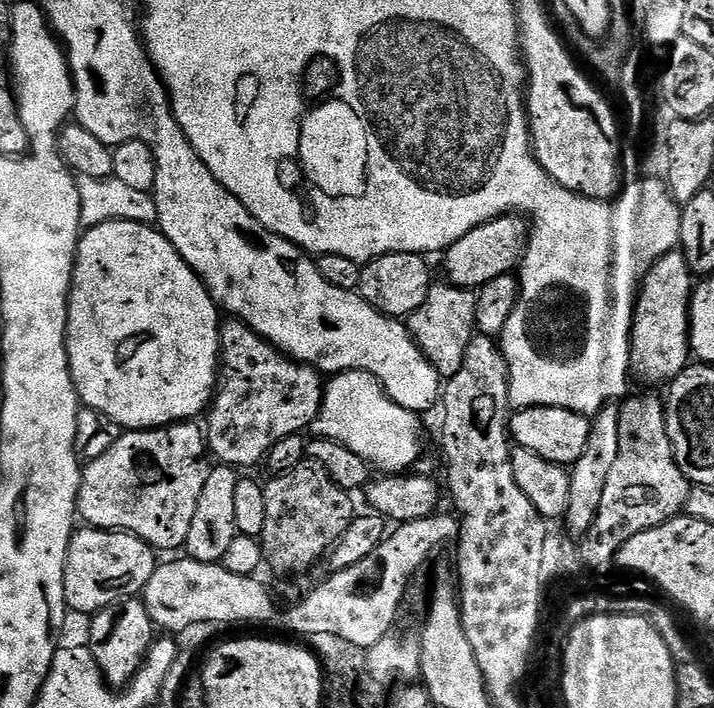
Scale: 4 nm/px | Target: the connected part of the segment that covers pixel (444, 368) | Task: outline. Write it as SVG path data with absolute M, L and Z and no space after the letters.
M434 282L428 287L426 300L406 320L408 333L424 357L442 378L458 374L466 346L470 346L476 327L476 292L447 282Z

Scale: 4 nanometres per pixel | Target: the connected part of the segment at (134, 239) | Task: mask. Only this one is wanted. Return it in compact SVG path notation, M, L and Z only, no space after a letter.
M115 220L102 222L98 226L87 229L80 237L80 245L76 247L76 265L72 271L72 289L68 291L68 329L64 345L68 351L68 369L76 387L76 395L80 397L83 407L93 408L124 430L147 430L150 428L167 428L170 424L192 422L196 415L203 413L212 402L216 390L216 378L220 370L220 325L221 309L214 303L206 286L196 276L184 259L174 250L172 243L153 225L139 224Z

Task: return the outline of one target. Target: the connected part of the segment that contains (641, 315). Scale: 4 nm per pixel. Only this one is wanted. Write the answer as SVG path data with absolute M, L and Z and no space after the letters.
M680 250L667 252L645 274L637 292L631 328L629 371L635 379L638 377L648 384L662 386L671 383L689 365L688 322L693 291L694 276Z

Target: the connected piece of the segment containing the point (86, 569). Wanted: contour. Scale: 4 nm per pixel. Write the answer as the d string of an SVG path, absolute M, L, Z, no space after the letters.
M81 527L73 531L64 567L64 603L76 612L95 614L125 600L139 597L154 574L158 558L151 544L130 532Z

